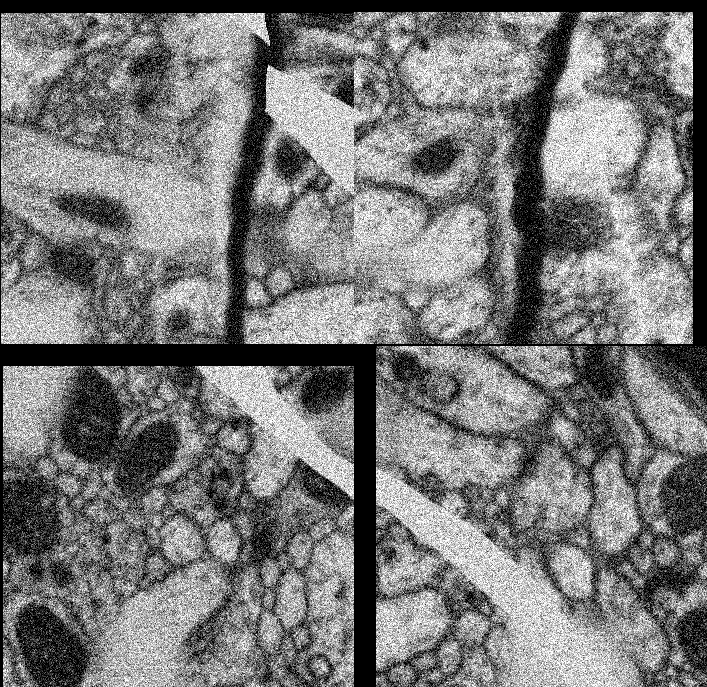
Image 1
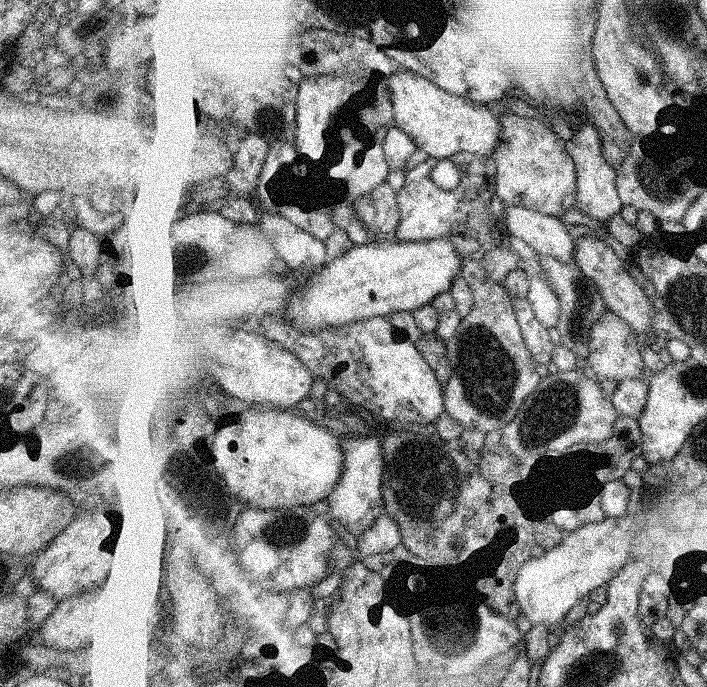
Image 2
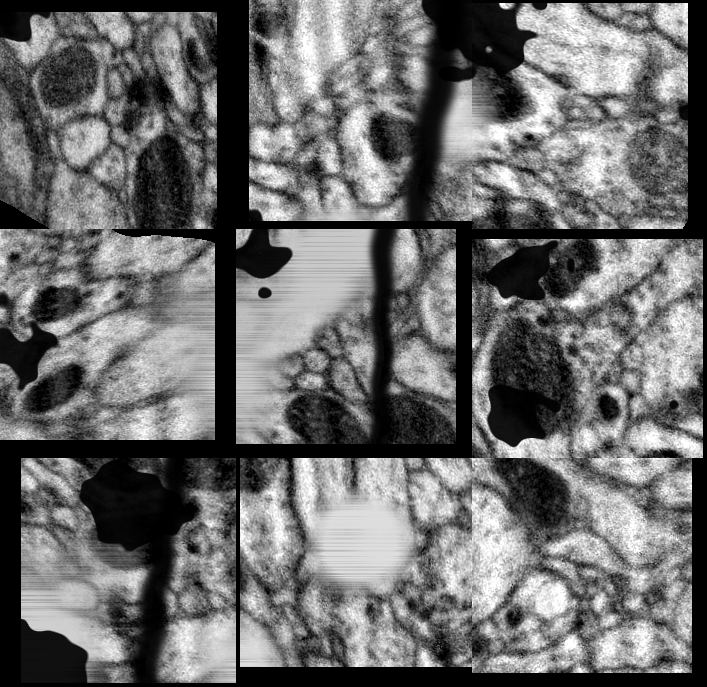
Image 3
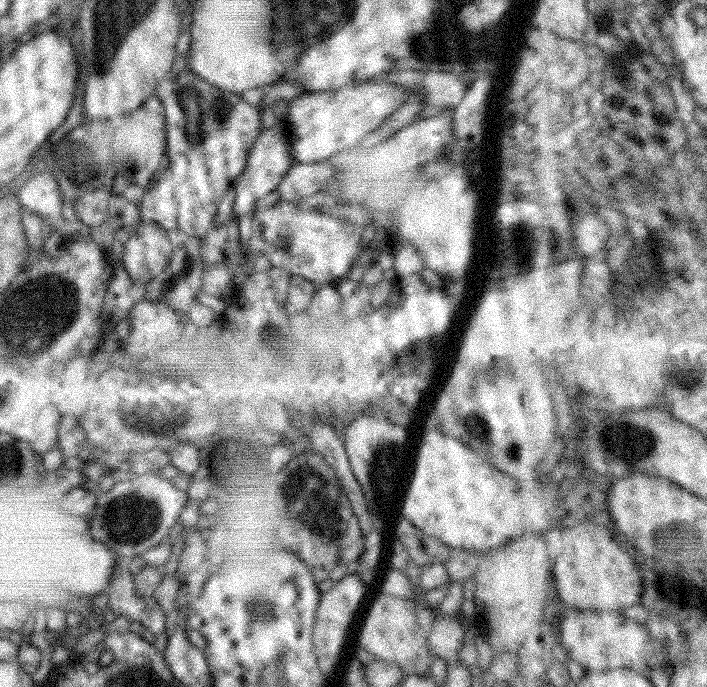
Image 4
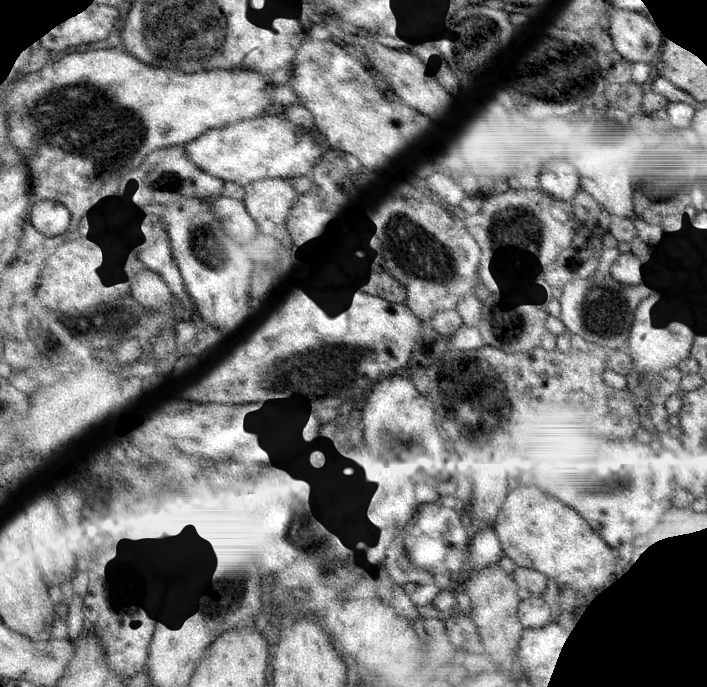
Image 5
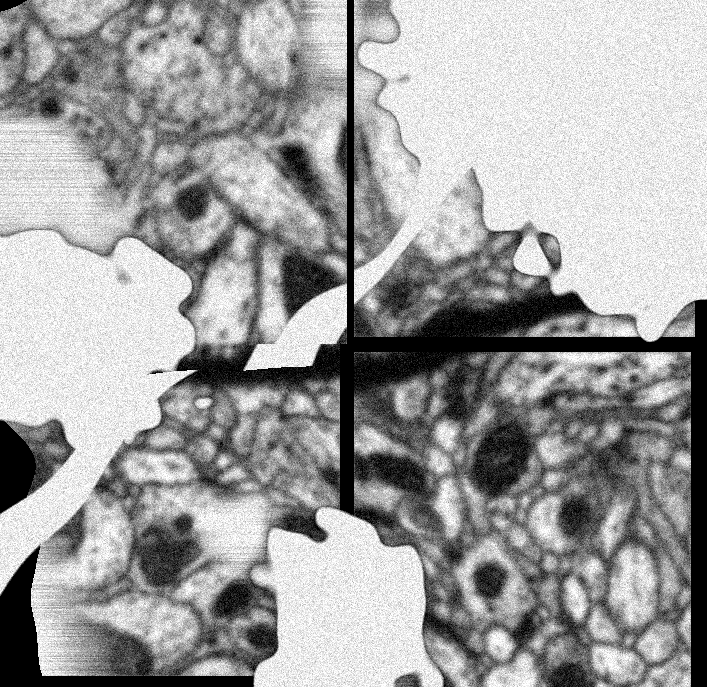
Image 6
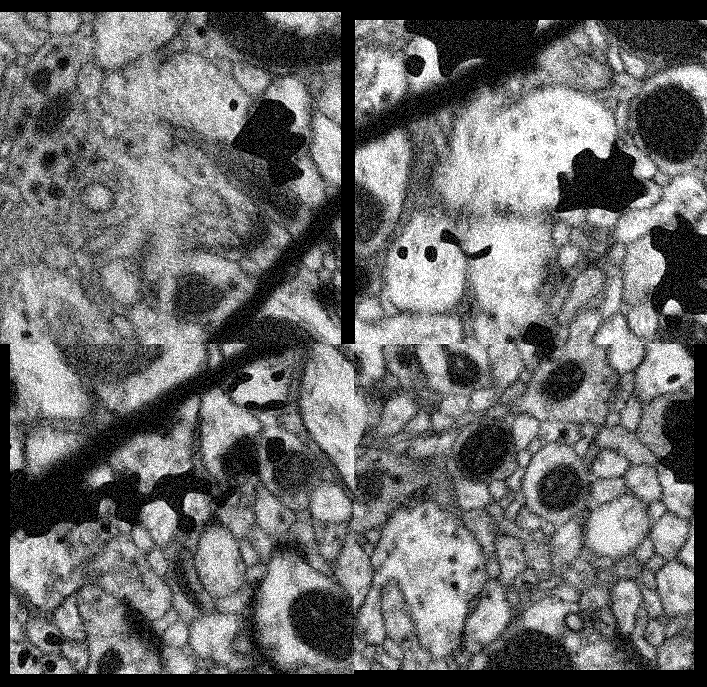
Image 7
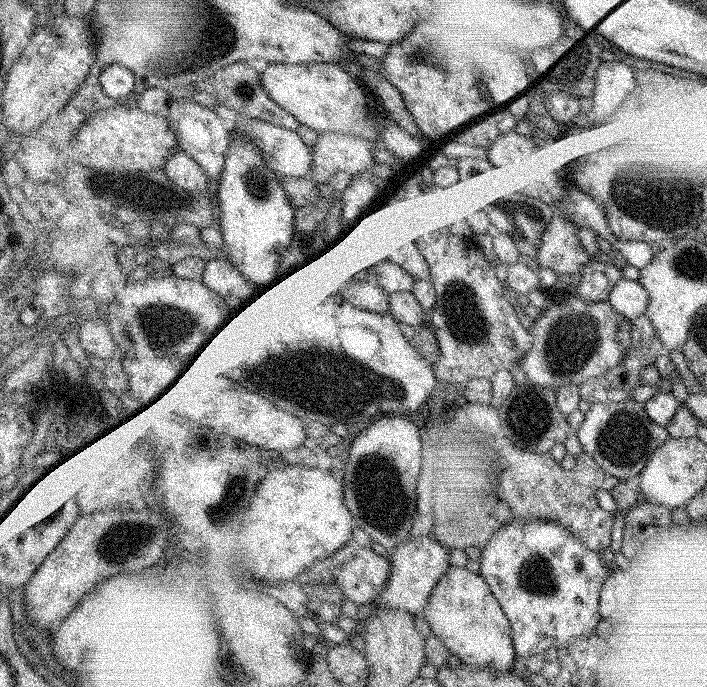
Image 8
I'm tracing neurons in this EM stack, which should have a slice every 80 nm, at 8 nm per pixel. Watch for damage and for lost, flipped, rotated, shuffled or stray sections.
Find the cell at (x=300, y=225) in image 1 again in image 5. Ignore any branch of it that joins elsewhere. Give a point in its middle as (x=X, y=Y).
(x=237, y=219)

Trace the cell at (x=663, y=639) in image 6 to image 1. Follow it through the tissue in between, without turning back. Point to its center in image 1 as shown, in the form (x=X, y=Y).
(x=291, y=604)

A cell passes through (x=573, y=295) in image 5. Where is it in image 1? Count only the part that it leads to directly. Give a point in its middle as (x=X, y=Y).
(x=184, y=541)

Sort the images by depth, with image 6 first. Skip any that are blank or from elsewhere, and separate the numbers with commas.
6, 7, 4, 8, 5, 3, 2, 1

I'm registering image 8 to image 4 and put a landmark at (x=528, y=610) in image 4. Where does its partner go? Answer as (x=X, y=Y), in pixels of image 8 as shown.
(x=254, y=660)

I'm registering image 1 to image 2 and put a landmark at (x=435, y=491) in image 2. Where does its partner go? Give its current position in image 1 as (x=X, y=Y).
(x=40, y=526)

